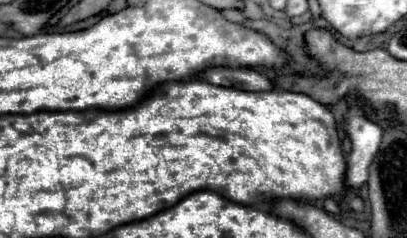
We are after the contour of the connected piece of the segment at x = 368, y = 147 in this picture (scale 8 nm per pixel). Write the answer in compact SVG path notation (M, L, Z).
M349 108L345 118L345 128L351 138L351 152L347 156L347 168L345 168L345 190L355 192L359 190L369 176L369 164L373 162L383 130L367 120L359 108Z

